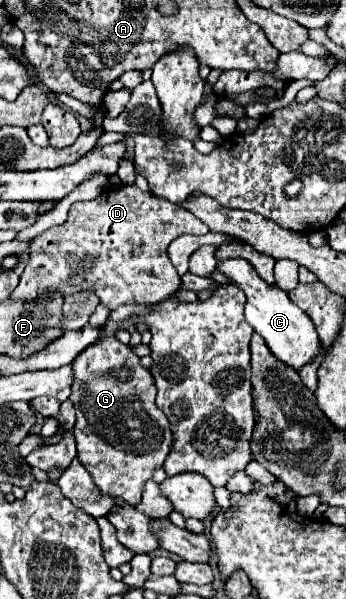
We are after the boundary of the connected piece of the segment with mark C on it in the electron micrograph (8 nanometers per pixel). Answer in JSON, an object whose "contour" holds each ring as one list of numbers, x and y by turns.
{"contour":[[228,259,228,261,220,261,218,269,230,277,230,281,234,285,238,285,244,295,246,295,246,321,252,325,254,331,258,331,268,349,272,351,272,355,276,359,280,359,284,365,300,371,300,367,308,365,310,361,314,361,322,347,320,347,320,337,314,329,314,323,308,319,308,315,304,311,300,311,290,297,278,289,278,287,270,287,268,283,264,283,258,273,254,271,254,267,244,261,244,259]]}

